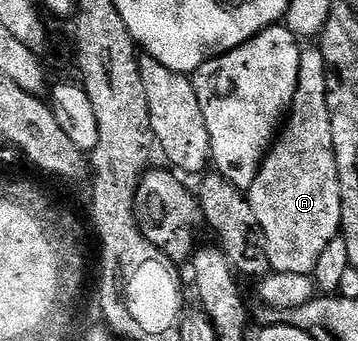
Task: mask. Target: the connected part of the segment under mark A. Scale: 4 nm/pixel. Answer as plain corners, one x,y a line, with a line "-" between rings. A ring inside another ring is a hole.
317,48
303,49
300,56
300,76
296,84
296,96
290,105
288,117
270,148
270,153
262,162
260,172
248,191
250,207
256,212
256,220
264,232
268,248
268,260
275,274
300,273
313,275
320,252
333,238
339,237
340,220
340,180
336,168
336,156
332,144
332,120
328,120
328,92
326,91
326,69
324,56

